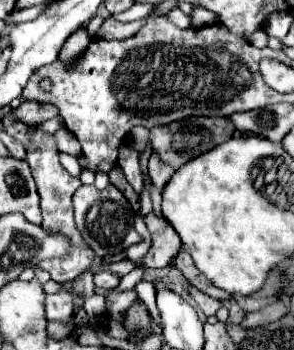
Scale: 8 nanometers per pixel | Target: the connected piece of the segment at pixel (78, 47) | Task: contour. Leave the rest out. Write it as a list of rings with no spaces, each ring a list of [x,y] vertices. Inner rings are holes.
[[[85,27],[77,29],[77,33],[71,33],[69,41],[65,41],[65,45],[61,47],[59,59],[61,59],[63,63],[69,63],[69,61],[77,59],[77,57],[85,51],[85,45],[89,45],[89,41],[91,41],[91,37],[87,35]]]

